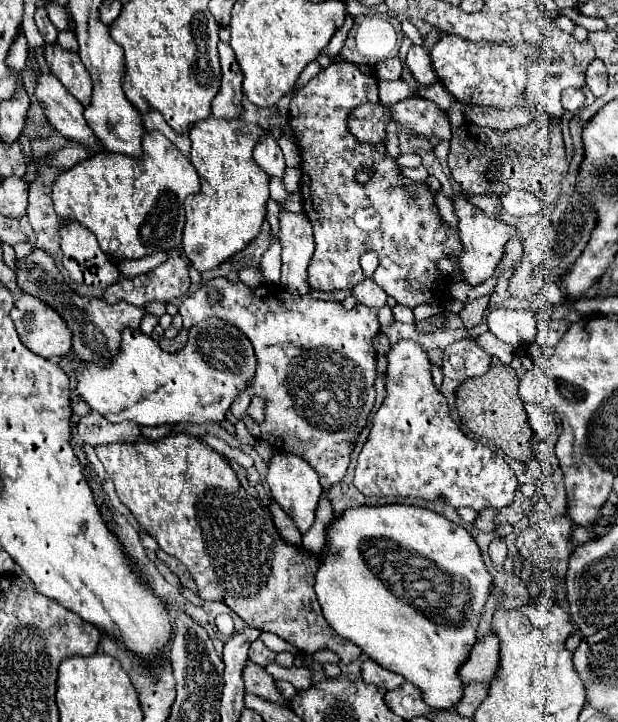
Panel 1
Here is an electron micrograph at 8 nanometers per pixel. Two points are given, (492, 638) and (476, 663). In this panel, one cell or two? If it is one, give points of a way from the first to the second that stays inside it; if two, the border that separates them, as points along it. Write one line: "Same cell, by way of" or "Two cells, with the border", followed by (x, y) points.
Same cell, by way of (485, 651)

